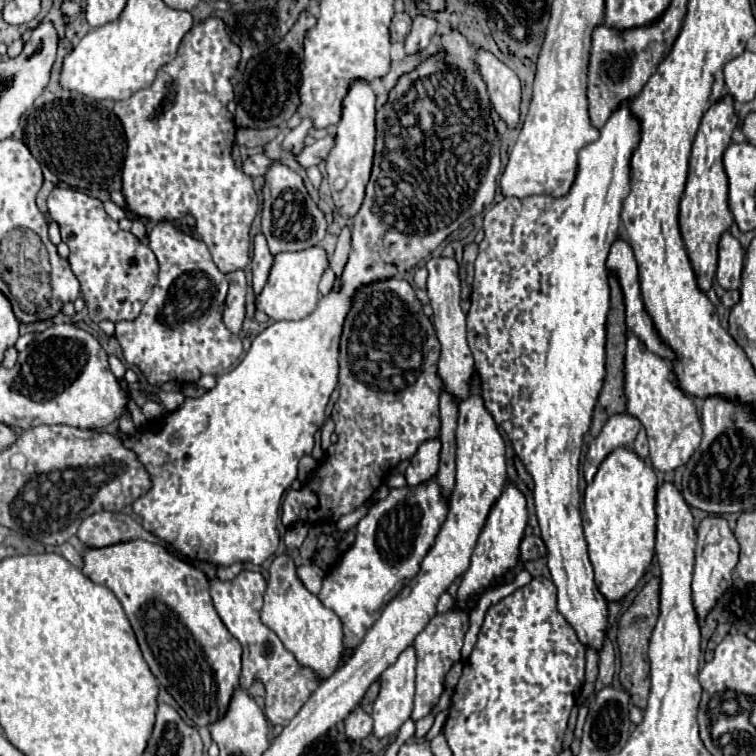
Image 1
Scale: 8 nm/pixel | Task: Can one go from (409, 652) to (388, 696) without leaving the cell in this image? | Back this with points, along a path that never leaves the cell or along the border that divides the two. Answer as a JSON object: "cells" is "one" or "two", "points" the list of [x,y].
{"cells":"one","points":[[401,668]]}

